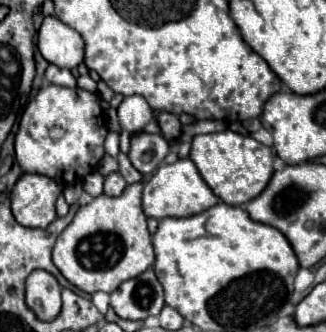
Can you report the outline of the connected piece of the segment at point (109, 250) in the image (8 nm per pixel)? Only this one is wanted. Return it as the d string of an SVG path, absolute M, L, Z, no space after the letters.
M142 183L128 185L120 197L100 195L78 209L72 223L58 237L52 251L60 273L84 293L112 293L126 279L138 277L154 265L152 235L142 213Z

